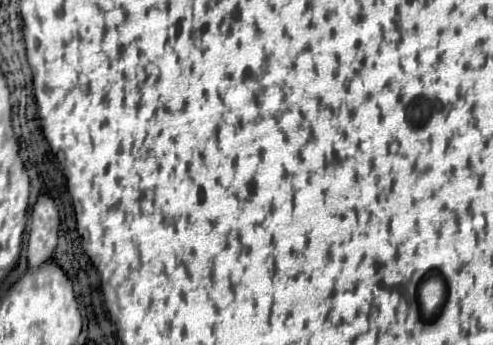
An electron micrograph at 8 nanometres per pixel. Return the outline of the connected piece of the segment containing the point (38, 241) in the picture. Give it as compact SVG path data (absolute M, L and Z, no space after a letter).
M40 194L34 208L32 208L32 222L28 234L28 264L40 266L42 262L50 260L58 240L60 216L58 206L48 194Z

